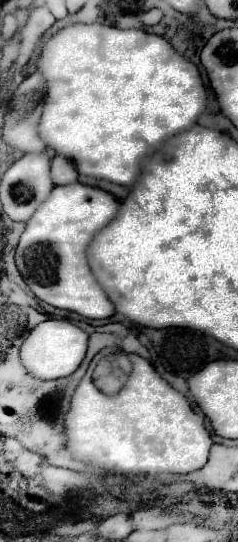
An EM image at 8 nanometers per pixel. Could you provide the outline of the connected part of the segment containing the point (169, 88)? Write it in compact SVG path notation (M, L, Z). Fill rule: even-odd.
M68 24L44 42L38 62L36 62L36 70L44 80L44 110L42 110L40 124L38 124L40 140L48 148L52 148L58 156L64 156L70 162L74 162L78 174L92 176L98 180L108 180L108 182L114 182L120 186L132 186L132 182L136 182L136 174L140 174L140 162L148 154L152 154L152 150L156 150L156 146L160 146L160 142L166 142L168 138L172 138L172 134L178 134L180 130L188 130L188 126L194 126L198 116L206 108L206 86L200 78L198 68L190 60L180 56L170 46L168 40L164 40L162 36L156 36L156 34L148 34L144 30L122 30L122 28L104 26L104 24Z

